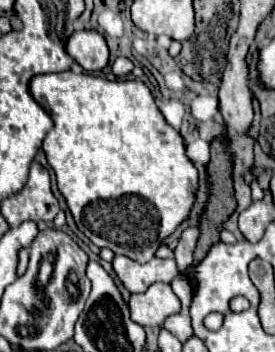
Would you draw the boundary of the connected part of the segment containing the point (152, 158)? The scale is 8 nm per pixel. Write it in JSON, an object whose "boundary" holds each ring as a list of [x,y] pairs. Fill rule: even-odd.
{"boundary":[[[72,70],[34,76],[30,92],[54,120],[54,128],[46,134],[42,148],[78,230],[96,246],[110,248],[114,254],[128,256],[140,264],[152,260],[158,244],[188,218],[198,192],[198,170],[186,156],[184,138],[164,120],[154,94],[138,80],[110,82]]]}

